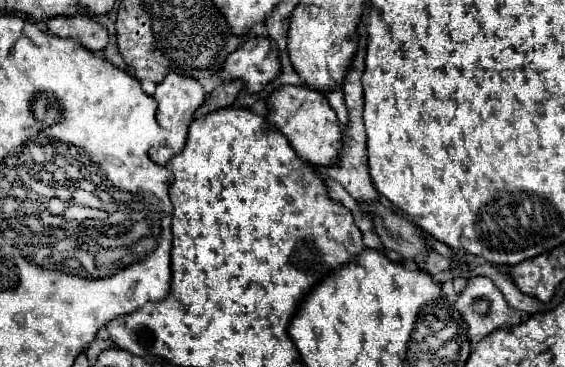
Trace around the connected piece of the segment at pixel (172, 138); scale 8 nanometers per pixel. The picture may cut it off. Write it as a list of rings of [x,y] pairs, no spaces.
[[[168,74],[158,86],[156,86],[156,94],[154,94],[156,102],[158,102],[158,114],[156,114],[156,120],[168,128],[168,140],[166,140],[166,150],[162,150],[162,154],[150,154],[150,158],[160,164],[160,166],[166,166],[168,160],[182,150],[184,146],[184,136],[182,134],[188,134],[188,126],[192,122],[192,114],[202,106],[206,94],[202,90],[202,86],[192,80],[192,78],[186,78],[186,76],[178,76],[178,74]]]

